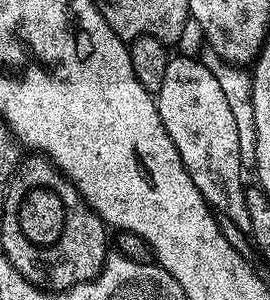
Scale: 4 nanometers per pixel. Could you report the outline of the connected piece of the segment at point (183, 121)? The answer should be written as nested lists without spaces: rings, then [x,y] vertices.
[[[174,55],[155,99],[159,118],[171,142],[175,142],[175,150],[179,150],[179,158],[183,158],[183,166],[187,166],[187,174],[191,174],[191,182],[195,182],[199,194],[203,194],[217,216],[226,215],[240,230],[249,233],[251,214],[247,214],[245,205],[247,184],[241,181],[239,134],[215,74],[200,59]]]

